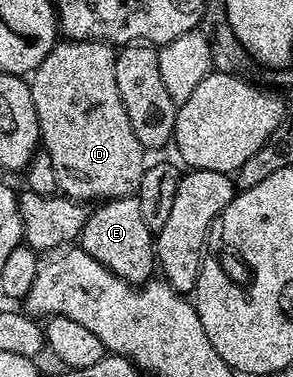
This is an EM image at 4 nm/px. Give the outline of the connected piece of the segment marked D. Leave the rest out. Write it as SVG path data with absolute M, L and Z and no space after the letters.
M59 41L40 60L34 73L29 75L32 104L36 108L36 120L40 146L52 156L52 168L56 172L59 191L67 198L83 204L98 204L111 198L128 198L137 195L140 180L148 165L147 151L136 140L132 124L128 124L128 112L120 100L120 88L116 88L115 47L108 42Z

